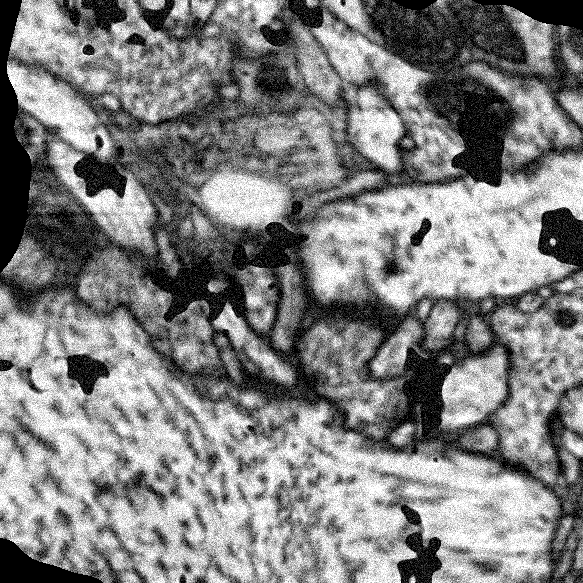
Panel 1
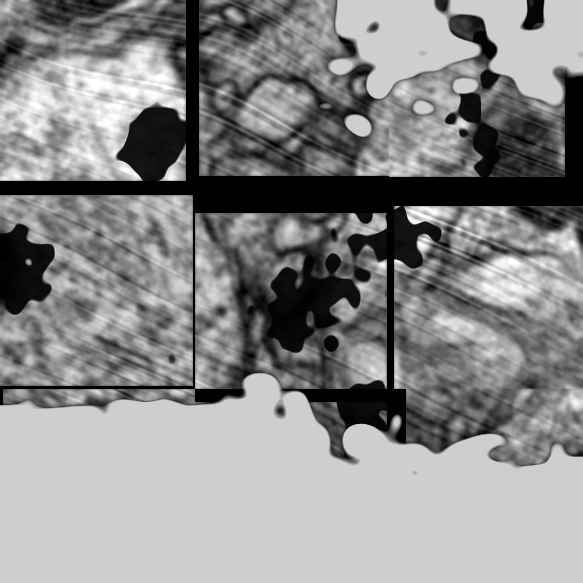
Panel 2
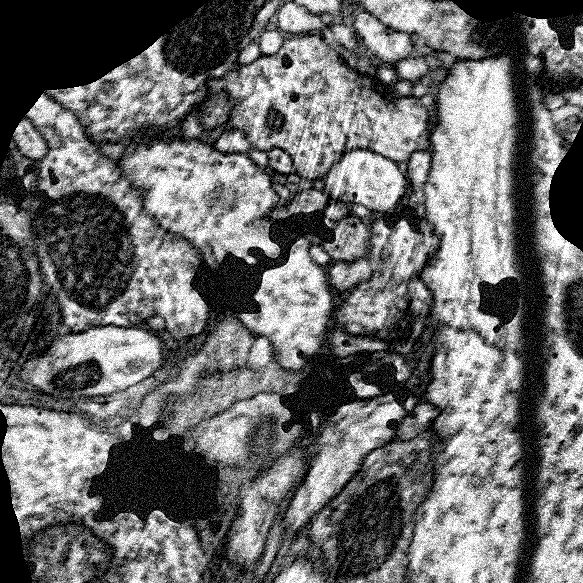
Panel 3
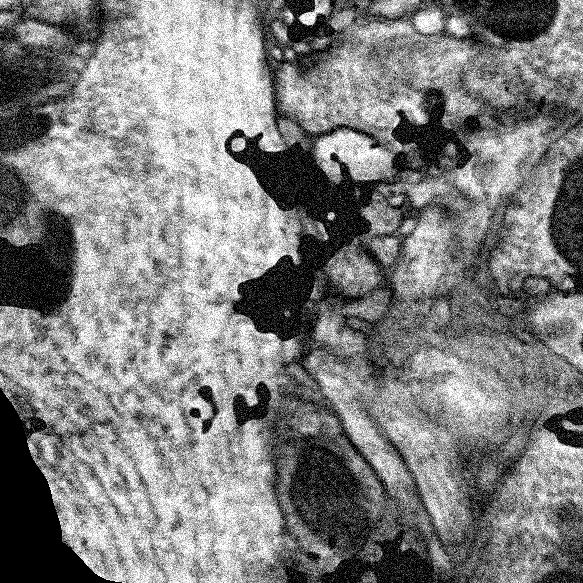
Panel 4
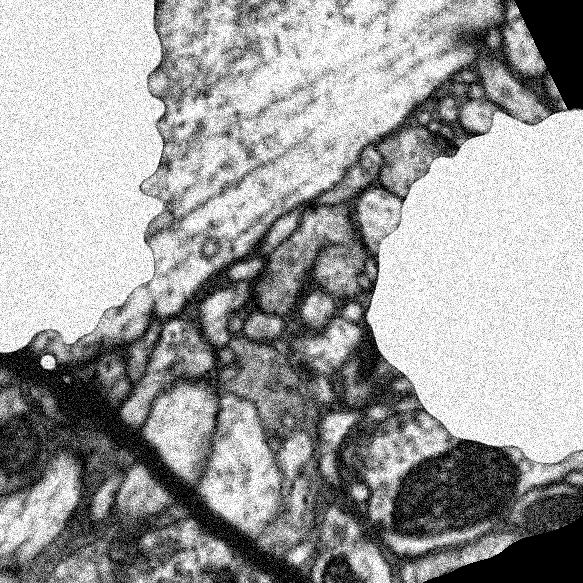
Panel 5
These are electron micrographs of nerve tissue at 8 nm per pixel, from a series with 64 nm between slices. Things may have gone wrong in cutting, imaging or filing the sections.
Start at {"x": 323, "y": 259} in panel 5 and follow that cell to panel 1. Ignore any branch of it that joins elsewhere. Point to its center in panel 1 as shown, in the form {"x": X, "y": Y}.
{"x": 440, "y": 327}

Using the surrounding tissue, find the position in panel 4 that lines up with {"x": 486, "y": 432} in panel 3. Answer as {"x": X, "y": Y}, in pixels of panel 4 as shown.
{"x": 224, "y": 384}

